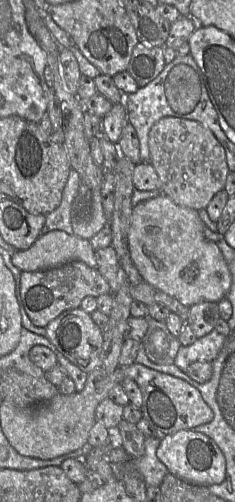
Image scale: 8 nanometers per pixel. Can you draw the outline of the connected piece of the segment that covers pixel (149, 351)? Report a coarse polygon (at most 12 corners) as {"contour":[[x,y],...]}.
{"contour":[[147,317],[148,359],[174,364],[181,344],[165,322]]}

